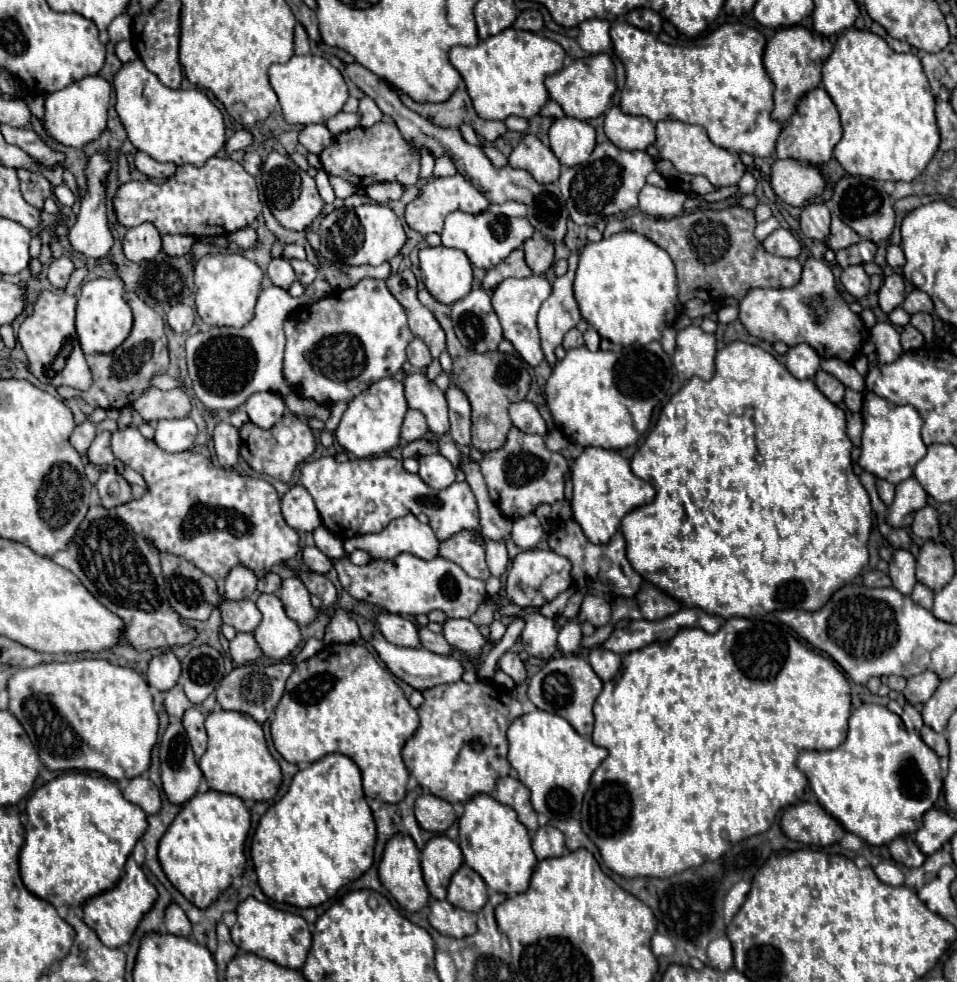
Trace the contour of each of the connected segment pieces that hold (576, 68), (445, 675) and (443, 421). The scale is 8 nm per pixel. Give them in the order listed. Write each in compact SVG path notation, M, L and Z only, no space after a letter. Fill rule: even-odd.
M594 54L594 56L572 60L560 72L550 74L544 80L544 84L548 88L550 98L562 106L566 116L590 120L590 118L596 118L608 110L612 94L616 90L616 72L614 72L610 54Z
M376 630L374 636L372 636L372 646L376 648L378 656L382 658L382 662L388 666L388 670L404 680L406 684L410 684L412 688L416 690L426 690L426 688L432 688L432 686L438 686L438 684L452 684L452 682L458 682L462 680L466 668L464 668L464 662L458 660L458 658L444 658L440 654L432 654L430 650L424 650L424 648L400 648L400 646L394 646L390 642L386 642L386 638Z
M418 370L404 380L404 388L406 388L408 406L420 410L426 416L430 432L434 432L436 436L450 434L448 402L444 392L434 382L430 382L424 376L424 372Z

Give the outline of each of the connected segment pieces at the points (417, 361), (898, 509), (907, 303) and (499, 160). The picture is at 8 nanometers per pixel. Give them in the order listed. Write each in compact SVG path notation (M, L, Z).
M414 338L410 342L410 346L408 346L408 360L418 370L424 370L424 368L428 368L432 364L432 354L430 354L428 346L420 338Z
M906 478L900 484L896 484L896 496L888 510L888 524L896 528L910 526L914 512L926 506L926 498L928 494L916 482L916 478Z
M912 290L912 292L906 296L902 308L904 308L908 314L926 312L926 314L932 314L932 316L934 316L934 304L932 304L930 296L928 296L926 292L922 292L922 290Z
M482 146L482 150L484 150L484 154L490 158L490 162L492 162L496 168L504 168L504 166L508 164L506 156L504 156L498 148L494 148L494 146Z

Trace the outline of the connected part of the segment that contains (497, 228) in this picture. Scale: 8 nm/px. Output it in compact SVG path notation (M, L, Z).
M502 202L502 204L490 204L480 214L466 214L466 212L452 212L446 218L444 230L442 230L442 246L464 250L470 262L478 268L490 270L492 266L500 264L512 250L520 248L536 228L528 220L528 206L522 202Z

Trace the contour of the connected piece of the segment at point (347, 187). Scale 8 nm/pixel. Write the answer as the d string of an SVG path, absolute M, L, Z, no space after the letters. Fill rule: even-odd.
M332 176L330 178L330 184L332 184L332 188L334 188L334 192L336 192L338 198L348 198L348 196L356 194L356 188L350 182L344 182L344 178Z

